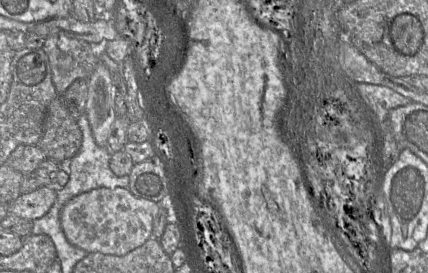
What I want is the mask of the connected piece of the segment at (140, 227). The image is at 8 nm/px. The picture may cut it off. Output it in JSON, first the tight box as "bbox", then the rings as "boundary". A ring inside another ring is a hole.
{"bbox":[60,188,157,256],"boundary":[[[96,188],[71,198],[61,209],[60,222],[70,244],[87,253],[123,256],[152,237],[157,202],[134,196],[129,189]]]}

